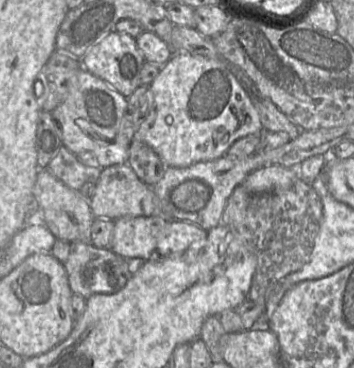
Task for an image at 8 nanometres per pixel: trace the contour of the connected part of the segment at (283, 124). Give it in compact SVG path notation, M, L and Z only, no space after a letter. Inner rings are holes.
M228 65L229 70L243 86L250 96L254 106L259 112L260 120L264 131L267 132L286 132L290 139L299 135L301 129L292 123L268 98L263 97L256 89L253 81L246 73L235 65Z

